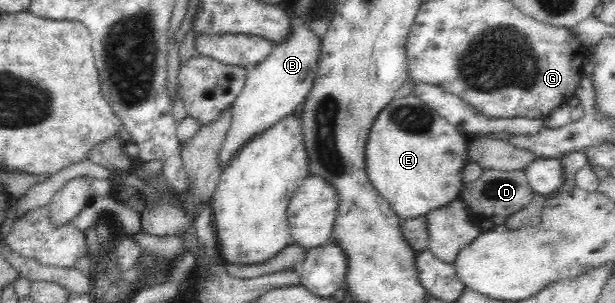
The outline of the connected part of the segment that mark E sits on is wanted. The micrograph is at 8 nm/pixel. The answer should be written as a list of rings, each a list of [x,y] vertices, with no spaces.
[[[415,94],[403,97],[397,95],[374,117],[365,142],[365,174],[379,196],[389,203],[391,210],[400,219],[424,216],[460,198],[464,187],[461,170],[469,161],[468,143],[470,137],[441,117]]]

